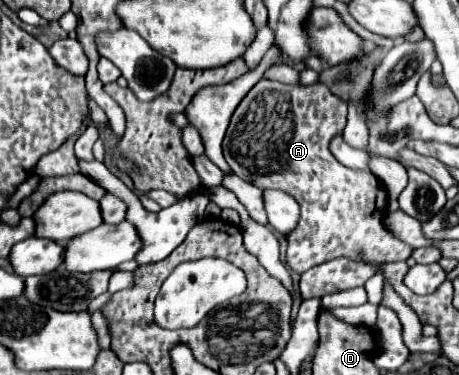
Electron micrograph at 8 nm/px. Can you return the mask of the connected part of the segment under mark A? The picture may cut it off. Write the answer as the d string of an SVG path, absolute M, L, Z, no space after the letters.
M261 79L241 99L241 105L237 105L223 139L223 155L229 157L229 163L241 163L241 177L245 181L257 185L259 189L285 191L287 195L295 197L295 201L301 205L299 227L287 237L289 241L287 267L295 273L305 273L307 269L337 257L347 257L351 261L363 261L363 263L405 261L407 257L411 257L413 251L407 243L393 237L383 225L387 193L379 183L379 179L369 171L345 169L329 153L329 141L331 137L335 137L345 129L345 121L347 121L345 101L333 95L323 83L315 83L309 87L293 87Z

